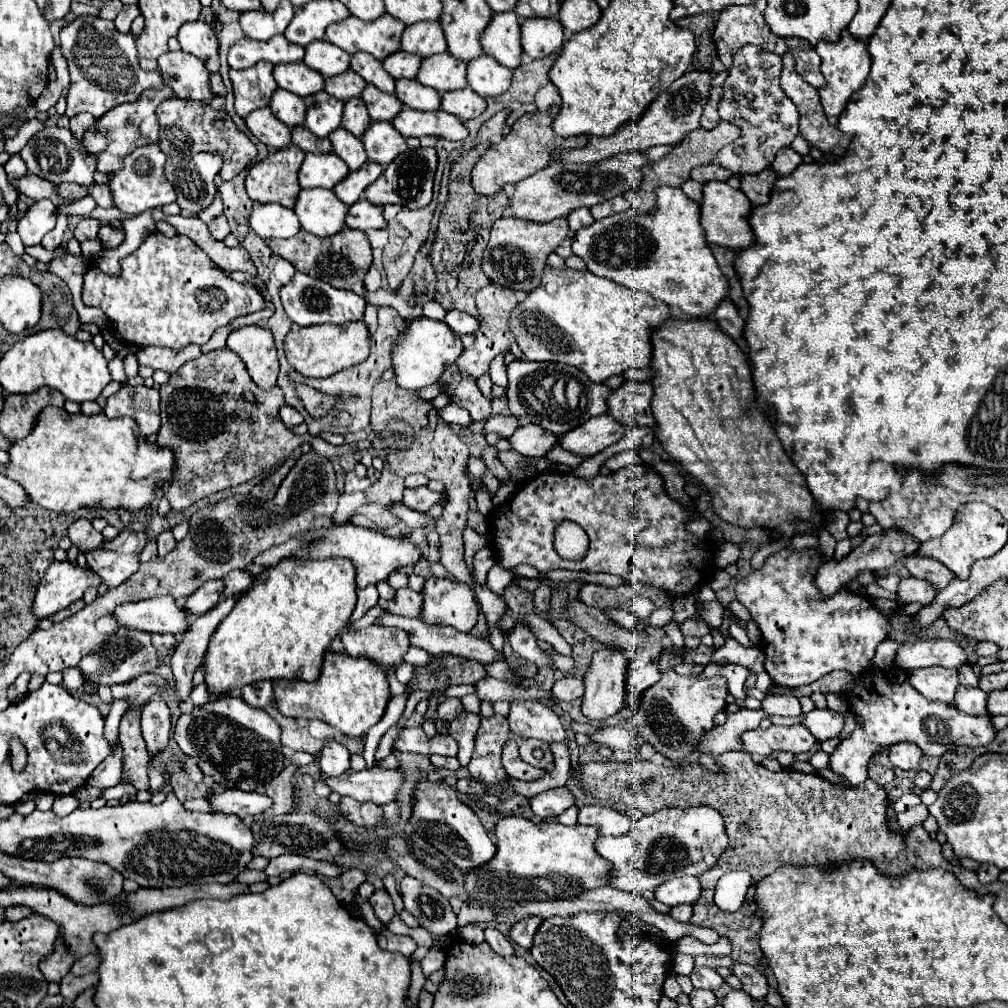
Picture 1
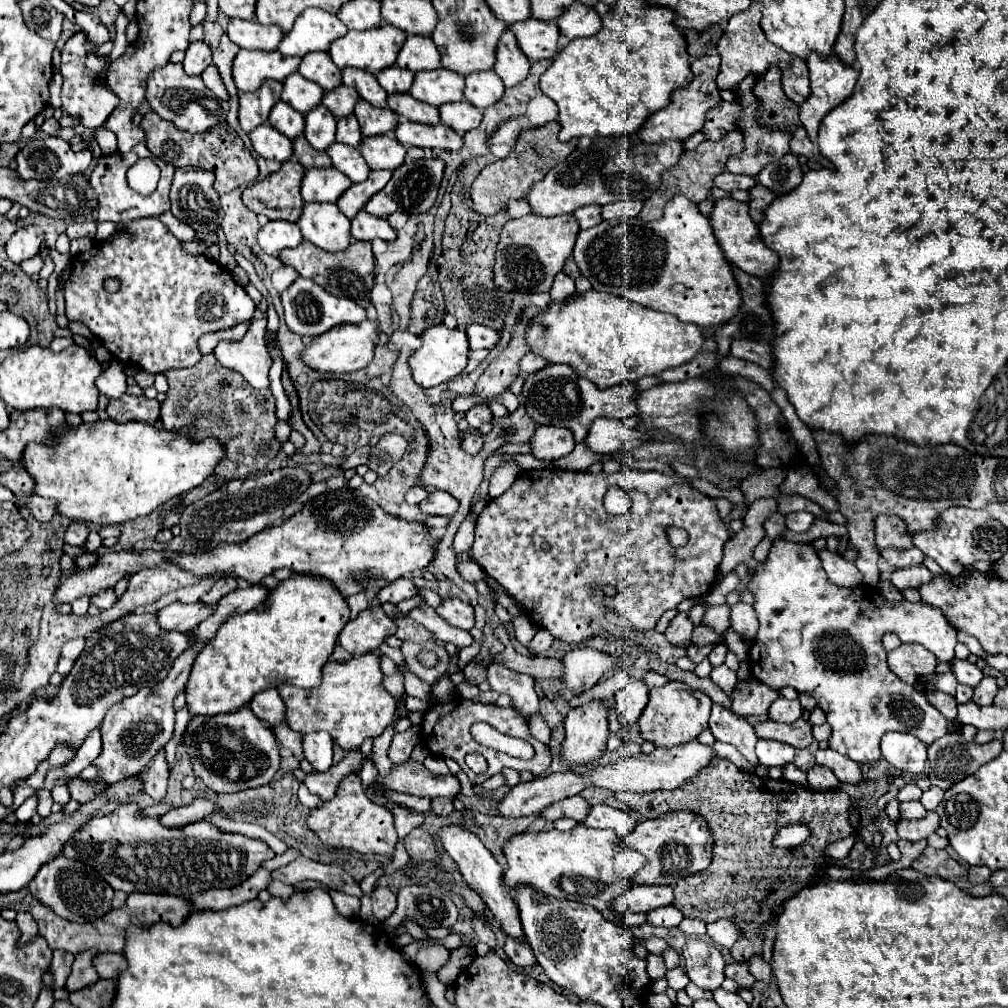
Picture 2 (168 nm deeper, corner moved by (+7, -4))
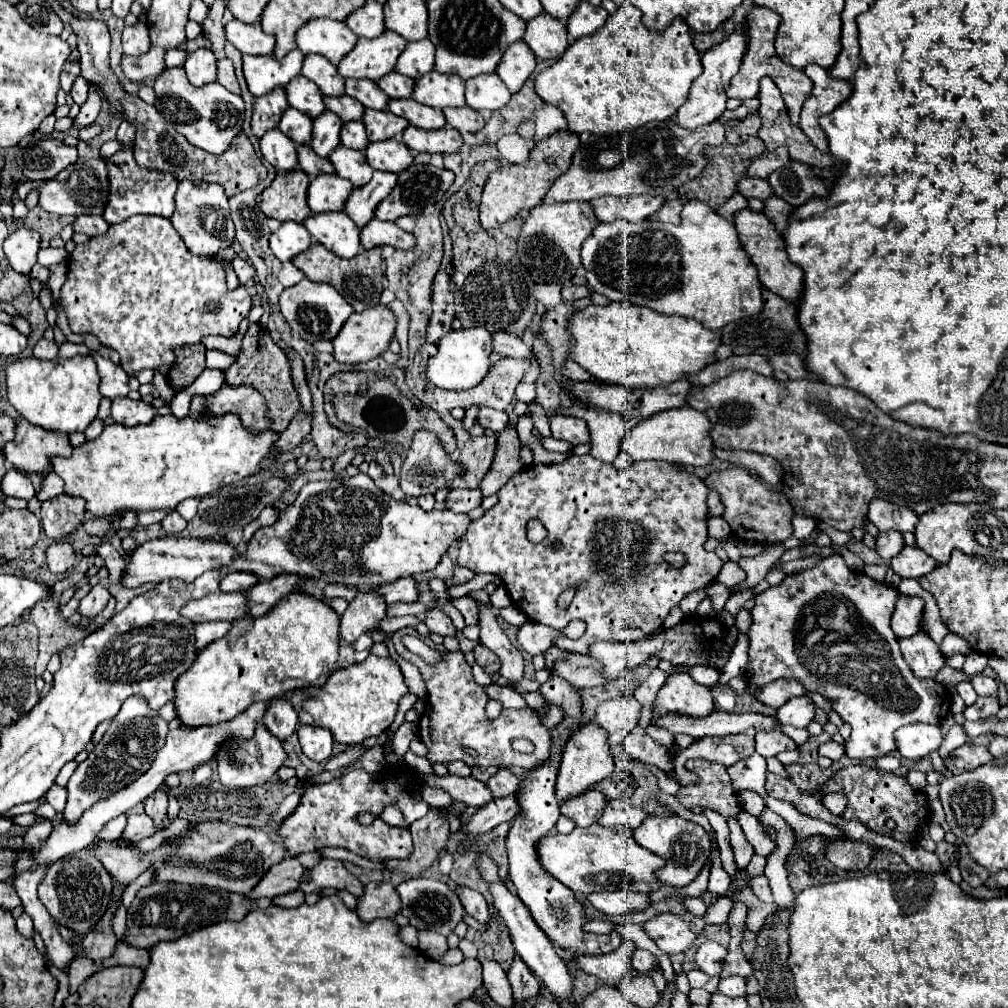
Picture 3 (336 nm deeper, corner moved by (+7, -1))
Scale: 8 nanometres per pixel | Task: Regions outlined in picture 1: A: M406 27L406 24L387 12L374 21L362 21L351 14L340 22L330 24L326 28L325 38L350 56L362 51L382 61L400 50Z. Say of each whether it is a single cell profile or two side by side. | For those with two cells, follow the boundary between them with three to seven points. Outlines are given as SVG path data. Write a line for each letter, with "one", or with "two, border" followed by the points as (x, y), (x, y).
A: one

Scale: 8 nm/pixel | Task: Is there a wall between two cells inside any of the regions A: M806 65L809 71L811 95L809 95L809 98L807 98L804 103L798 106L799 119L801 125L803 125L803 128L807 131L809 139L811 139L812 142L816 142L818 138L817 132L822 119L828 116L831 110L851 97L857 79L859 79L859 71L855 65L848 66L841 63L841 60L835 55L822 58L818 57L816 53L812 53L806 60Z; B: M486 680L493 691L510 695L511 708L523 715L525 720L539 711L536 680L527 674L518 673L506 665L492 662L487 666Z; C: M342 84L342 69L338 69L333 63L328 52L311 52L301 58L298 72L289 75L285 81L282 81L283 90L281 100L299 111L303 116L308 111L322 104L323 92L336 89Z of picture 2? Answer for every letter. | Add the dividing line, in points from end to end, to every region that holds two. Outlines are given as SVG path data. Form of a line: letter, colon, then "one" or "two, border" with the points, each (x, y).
A: one
B: one
C: two, border (297, 72), (316, 82), (324, 90)

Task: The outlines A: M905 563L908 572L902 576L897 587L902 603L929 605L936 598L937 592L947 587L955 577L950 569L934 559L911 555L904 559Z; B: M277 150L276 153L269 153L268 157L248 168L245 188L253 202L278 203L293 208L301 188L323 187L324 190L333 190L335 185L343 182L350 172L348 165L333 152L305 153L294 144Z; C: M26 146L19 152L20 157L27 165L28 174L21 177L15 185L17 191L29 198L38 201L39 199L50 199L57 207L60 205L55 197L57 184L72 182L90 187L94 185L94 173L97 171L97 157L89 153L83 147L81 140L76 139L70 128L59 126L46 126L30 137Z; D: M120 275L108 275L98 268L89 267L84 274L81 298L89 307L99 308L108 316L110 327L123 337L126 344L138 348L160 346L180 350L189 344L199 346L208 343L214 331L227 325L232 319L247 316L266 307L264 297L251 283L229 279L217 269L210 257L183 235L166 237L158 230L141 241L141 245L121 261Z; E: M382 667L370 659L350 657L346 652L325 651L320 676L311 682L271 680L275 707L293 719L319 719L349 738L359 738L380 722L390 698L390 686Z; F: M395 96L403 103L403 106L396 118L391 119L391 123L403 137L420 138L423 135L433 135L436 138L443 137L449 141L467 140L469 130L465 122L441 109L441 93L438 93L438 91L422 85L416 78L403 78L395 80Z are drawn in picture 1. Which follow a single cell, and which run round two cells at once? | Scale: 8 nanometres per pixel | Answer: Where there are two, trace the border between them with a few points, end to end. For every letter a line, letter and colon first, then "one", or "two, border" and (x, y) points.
A: two, border (907, 575), (927, 580), (937, 591)
B: two, border (305, 153), (297, 171), (300, 188)
C: two, border (28, 174), (36, 174), (56, 184)
D: one
E: one
F: two, border (403, 106), (407, 105), (411, 108), (427, 111), (440, 108)

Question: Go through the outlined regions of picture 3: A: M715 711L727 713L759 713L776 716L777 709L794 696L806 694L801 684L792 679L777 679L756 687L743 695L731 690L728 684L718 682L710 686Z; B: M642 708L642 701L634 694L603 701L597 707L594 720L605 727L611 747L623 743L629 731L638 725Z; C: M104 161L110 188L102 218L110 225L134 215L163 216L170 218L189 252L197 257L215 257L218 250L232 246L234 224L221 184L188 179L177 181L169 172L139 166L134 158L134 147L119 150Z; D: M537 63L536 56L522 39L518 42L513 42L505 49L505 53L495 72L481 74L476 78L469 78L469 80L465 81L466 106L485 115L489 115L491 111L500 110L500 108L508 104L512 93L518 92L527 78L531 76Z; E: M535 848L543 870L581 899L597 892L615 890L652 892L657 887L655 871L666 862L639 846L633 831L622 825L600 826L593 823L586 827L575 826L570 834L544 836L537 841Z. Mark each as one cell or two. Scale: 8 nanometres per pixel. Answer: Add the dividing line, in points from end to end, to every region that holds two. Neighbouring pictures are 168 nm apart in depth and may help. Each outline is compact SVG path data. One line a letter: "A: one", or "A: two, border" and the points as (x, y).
A: two, border (750, 693), (761, 702), (776, 709)
B: one
C: two, border (178, 181), (173, 197), (174, 209), (170, 218)
D: two, border (495, 71), (496, 75), (512, 92)
E: one

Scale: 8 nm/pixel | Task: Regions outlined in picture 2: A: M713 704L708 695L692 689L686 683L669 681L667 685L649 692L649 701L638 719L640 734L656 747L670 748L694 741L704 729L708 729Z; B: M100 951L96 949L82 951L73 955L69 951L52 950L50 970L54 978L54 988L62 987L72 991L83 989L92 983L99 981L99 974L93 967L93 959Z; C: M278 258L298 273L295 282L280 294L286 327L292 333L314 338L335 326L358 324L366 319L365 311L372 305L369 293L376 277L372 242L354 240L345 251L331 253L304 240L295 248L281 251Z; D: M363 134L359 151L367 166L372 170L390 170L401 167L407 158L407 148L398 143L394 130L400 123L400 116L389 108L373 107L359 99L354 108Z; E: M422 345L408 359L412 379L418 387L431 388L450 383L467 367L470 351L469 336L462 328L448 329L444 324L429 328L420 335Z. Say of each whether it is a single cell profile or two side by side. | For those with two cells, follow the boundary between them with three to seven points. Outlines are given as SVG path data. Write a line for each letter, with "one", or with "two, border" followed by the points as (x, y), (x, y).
A: one
B: two, border (76, 955), (65, 980), (66, 986)
C: two, border (298, 276), (305, 276), (314, 280), (332, 294), (351, 298), (365, 309)
D: two, border (393, 132), (390, 131), (363, 138)
E: one

